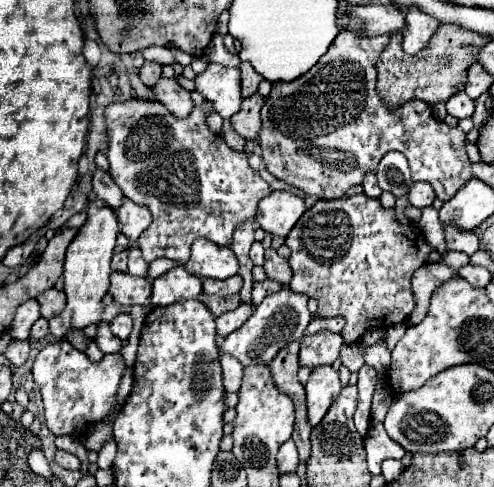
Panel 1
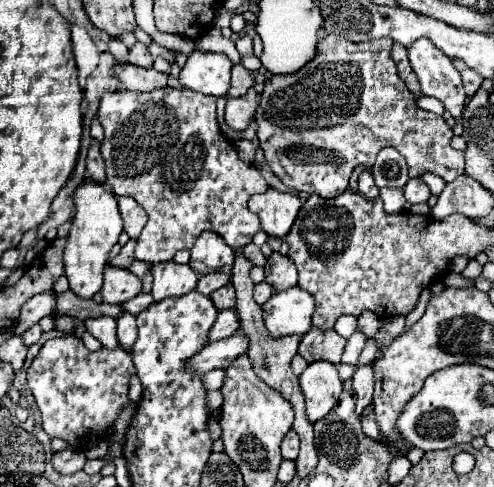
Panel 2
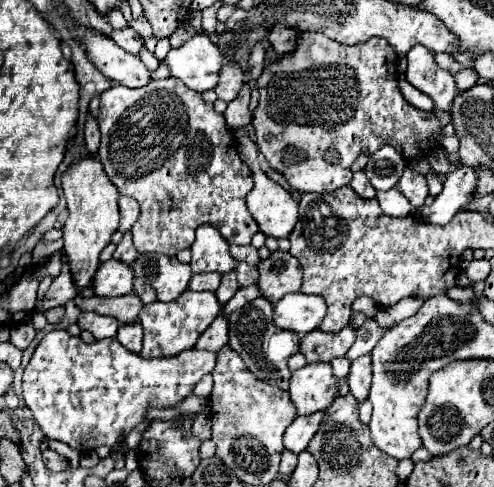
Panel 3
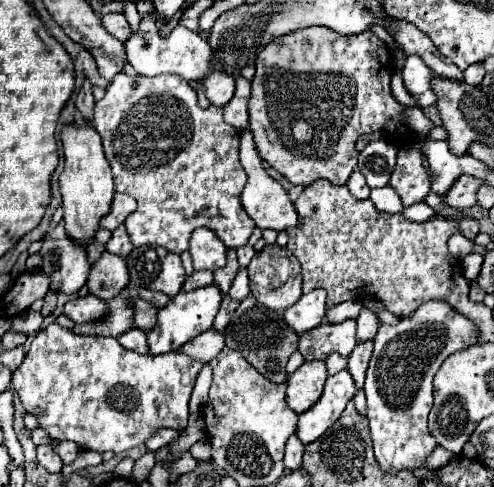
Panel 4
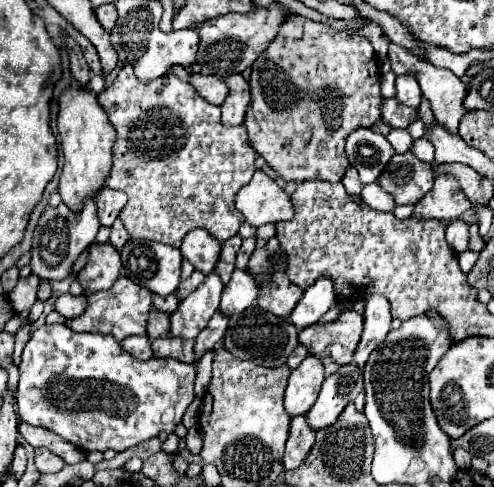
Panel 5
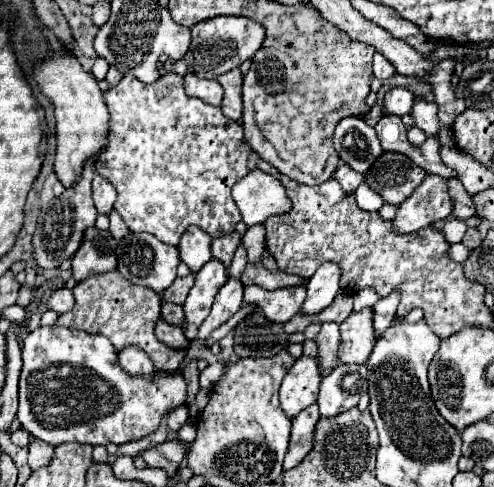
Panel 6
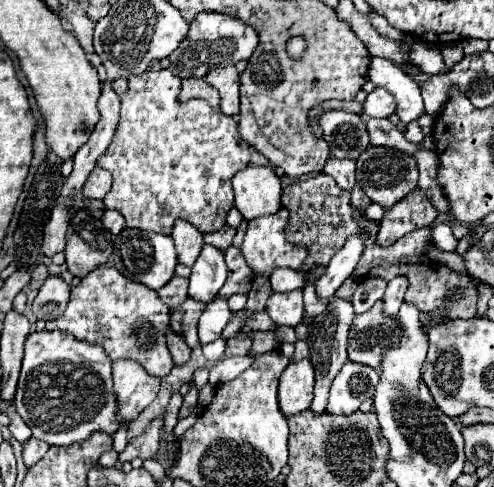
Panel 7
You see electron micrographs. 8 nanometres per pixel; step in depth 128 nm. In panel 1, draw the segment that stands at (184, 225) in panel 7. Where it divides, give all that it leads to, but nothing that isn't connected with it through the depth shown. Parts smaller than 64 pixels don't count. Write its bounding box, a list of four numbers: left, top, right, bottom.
[184,238,238,280]

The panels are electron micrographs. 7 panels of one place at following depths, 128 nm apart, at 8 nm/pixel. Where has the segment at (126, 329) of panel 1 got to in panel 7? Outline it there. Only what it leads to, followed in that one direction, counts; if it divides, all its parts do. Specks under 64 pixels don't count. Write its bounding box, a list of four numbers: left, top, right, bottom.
[112,360,160,422]

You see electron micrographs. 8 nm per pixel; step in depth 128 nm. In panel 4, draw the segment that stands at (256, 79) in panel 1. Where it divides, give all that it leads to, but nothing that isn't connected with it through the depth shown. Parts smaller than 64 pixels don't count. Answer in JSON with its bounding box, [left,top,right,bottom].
[204,72,234,106]

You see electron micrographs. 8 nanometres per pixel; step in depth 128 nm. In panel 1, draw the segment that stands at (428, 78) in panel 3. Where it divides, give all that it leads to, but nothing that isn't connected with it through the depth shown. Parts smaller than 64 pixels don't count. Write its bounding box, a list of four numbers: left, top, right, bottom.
[402,8,474,118]

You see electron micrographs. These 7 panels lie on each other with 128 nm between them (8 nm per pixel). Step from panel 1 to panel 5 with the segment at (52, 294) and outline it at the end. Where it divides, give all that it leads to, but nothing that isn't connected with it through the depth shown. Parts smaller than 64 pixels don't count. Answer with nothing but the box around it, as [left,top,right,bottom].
[146,308,170,338]

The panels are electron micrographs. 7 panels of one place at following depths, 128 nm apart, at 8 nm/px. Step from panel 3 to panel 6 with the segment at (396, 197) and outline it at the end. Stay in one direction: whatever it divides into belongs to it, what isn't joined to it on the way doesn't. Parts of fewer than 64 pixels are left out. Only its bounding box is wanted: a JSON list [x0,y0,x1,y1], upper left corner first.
[354,184,384,210]

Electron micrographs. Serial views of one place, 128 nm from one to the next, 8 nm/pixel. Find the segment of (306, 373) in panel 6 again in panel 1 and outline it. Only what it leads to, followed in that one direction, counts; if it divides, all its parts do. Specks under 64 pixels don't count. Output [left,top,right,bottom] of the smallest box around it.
[306,366,342,426]

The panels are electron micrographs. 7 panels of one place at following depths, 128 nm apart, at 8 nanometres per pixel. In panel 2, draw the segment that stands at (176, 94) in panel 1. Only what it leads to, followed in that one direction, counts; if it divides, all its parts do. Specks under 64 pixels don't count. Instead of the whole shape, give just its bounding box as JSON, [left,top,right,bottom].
[114,64,168,92]

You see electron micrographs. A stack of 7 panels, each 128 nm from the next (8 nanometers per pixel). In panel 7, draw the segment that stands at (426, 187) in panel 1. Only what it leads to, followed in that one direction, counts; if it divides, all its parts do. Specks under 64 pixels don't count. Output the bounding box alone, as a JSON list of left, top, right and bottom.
[356,146,418,208]

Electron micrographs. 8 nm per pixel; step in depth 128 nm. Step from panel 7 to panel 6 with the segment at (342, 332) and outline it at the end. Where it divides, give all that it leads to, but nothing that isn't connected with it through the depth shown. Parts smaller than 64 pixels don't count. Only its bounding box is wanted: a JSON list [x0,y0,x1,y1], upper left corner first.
[284,322,340,471]

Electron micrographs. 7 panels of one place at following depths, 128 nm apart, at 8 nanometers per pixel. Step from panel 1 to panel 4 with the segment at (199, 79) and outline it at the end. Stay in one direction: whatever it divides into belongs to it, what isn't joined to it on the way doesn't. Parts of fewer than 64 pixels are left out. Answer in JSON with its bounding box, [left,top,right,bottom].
[124,10,212,80]

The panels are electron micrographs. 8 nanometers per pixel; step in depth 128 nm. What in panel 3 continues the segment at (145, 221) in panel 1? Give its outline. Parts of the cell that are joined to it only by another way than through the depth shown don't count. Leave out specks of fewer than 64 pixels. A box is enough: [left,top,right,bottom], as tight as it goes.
[118,196,140,234]

